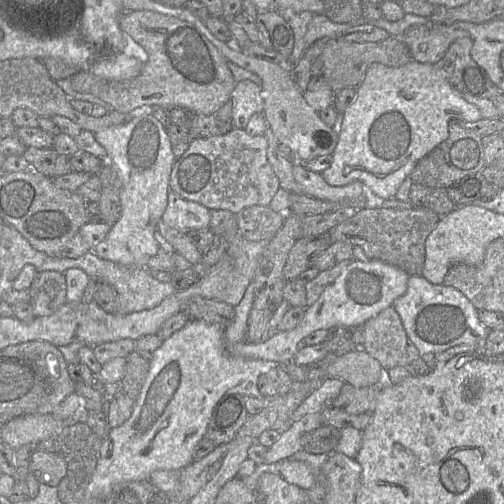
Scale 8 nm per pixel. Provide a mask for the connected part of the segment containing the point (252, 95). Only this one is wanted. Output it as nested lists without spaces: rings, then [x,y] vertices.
[[[252,81],[237,82],[230,99],[232,122],[236,129],[245,130],[251,116],[263,111],[264,102],[261,97],[261,88]]]

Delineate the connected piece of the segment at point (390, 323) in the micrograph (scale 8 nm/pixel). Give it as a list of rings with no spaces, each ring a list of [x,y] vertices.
[[[393,307],[367,320],[363,324],[363,335],[362,349],[376,359],[384,370],[405,367],[421,357]]]

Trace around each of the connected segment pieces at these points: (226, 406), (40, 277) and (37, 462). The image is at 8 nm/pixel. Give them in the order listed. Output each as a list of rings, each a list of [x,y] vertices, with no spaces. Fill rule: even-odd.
[[[225,393],[215,405],[204,437],[210,439],[215,446],[232,441],[248,417],[243,395]]]
[[[37,270],[30,287],[30,303],[35,318],[54,314],[66,303],[64,274]]]
[[[37,450],[31,455],[29,471],[39,483],[57,487],[67,472],[67,463],[59,452]]]

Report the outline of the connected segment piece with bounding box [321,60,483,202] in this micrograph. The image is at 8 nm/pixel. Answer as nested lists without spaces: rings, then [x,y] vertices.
[[[372,63],[363,81],[356,88],[355,100],[339,115],[338,142],[332,153],[332,163],[321,175],[333,187],[346,186],[355,181],[363,183],[372,196],[372,201],[395,198],[403,181],[413,171],[418,161],[448,138],[450,120],[475,122],[482,117],[479,109],[463,99],[449,83],[437,64],[408,63],[392,67]]]

